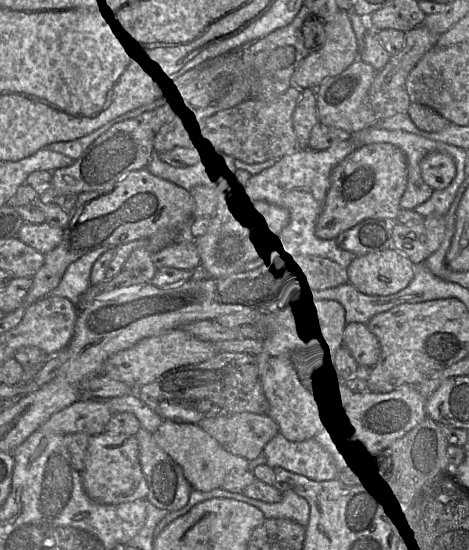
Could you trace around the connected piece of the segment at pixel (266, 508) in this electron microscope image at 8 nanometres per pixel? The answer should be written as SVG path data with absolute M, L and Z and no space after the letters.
M293 491L282 493L282 500L277 503L266 503L246 497L247 501L238 499L240 502L252 505L259 509L266 519L284 518L292 520L306 528L309 521L310 507L308 502Z

